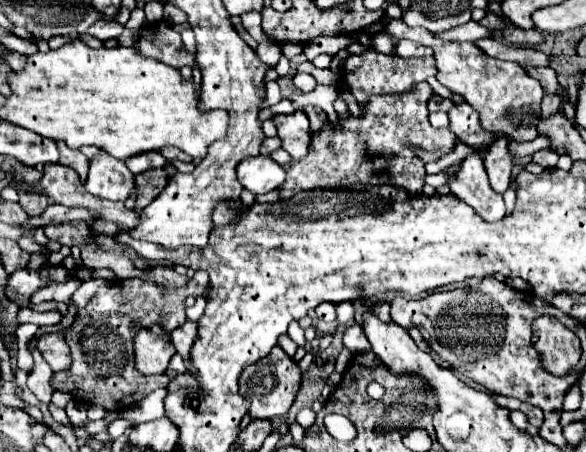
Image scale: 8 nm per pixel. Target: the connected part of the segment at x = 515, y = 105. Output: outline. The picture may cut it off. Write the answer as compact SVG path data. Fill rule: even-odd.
M388 20L386 32L374 34L374 48L376 52L390 54L394 50L392 38L406 38L416 40L420 44L426 44L434 50L436 66L438 66L438 82L442 82L446 88L452 90L452 94L458 94L464 98L466 104L470 104L480 114L480 126L486 132L506 132L516 142L528 142L538 136L536 124L540 120L540 102L544 96L544 90L538 80L530 78L526 70L514 62L502 62L496 58L490 58L482 54L472 42L444 42L436 38L432 32L424 28L408 28L402 20Z

